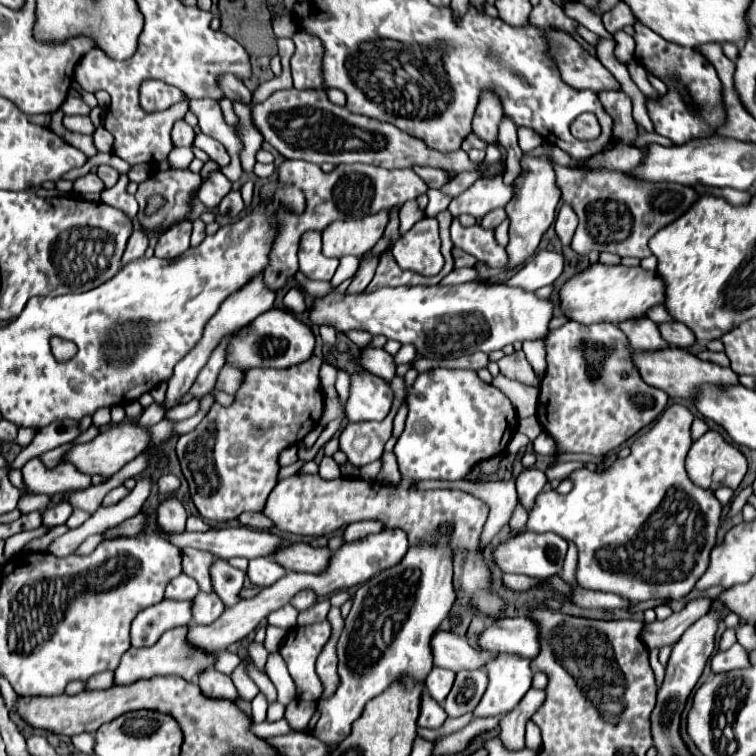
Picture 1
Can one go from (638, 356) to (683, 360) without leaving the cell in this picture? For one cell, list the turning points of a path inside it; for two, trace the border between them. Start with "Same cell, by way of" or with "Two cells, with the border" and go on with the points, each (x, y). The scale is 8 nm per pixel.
Same cell, by way of (676, 367)

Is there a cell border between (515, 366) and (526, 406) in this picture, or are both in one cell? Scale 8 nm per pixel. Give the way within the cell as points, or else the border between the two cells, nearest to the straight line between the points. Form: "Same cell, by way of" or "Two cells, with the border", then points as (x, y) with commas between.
Two cells, with the border (501, 373), (505, 377), (508, 377), (509, 379), (517, 380), (521, 383), (532, 385), (533, 387), (539, 387)

